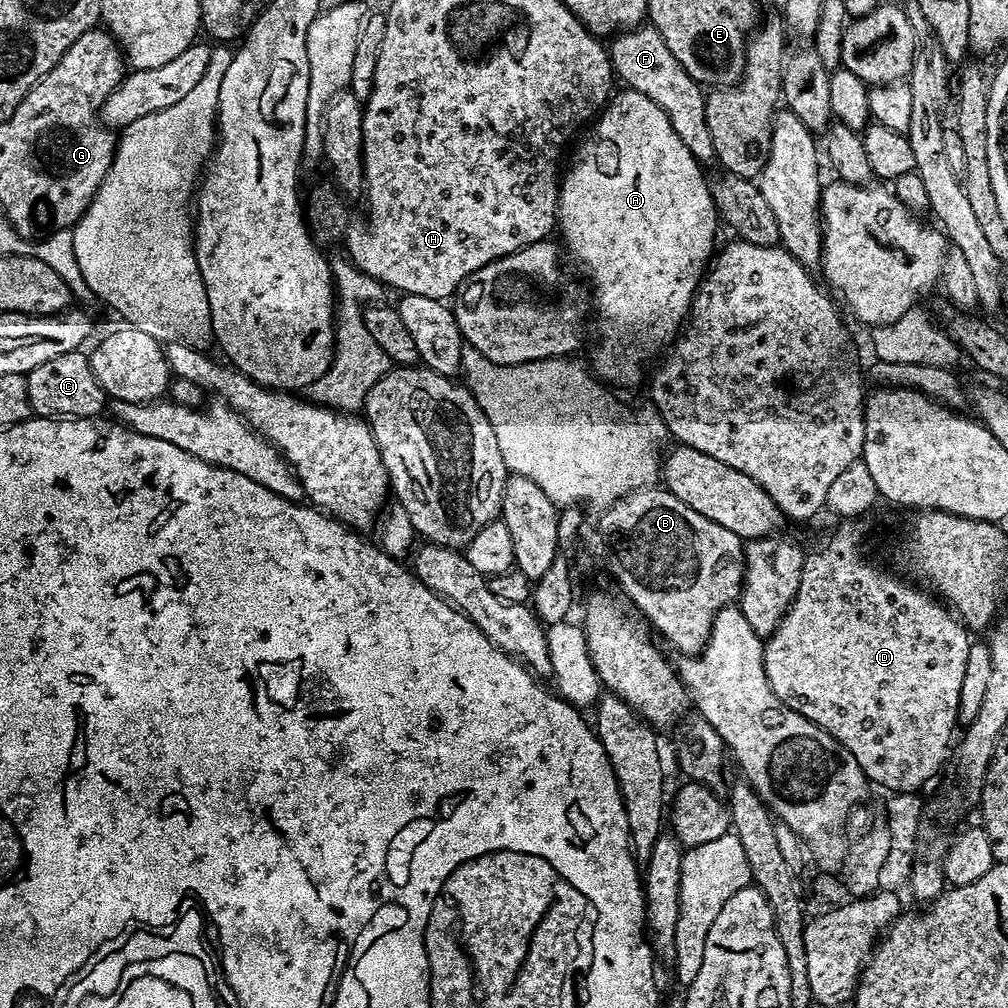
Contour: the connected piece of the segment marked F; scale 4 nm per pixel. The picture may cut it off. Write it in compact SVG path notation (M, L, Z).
M637 26L624 30L611 41L610 55L615 75L625 80L627 87L638 94L646 94L650 102L654 102L670 118L670 126L674 126L674 134L682 138L682 146L690 150L690 154L701 164L708 166L716 160L714 141L710 139L710 126L706 126L706 92L705 89L670 54L666 42L662 42L662 34L651 26Z

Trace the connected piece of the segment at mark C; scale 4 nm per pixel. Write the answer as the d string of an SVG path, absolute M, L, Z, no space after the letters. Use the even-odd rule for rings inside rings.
M80 350L58 354L58 358L42 362L42 366L34 366L34 370L26 373L26 390L32 411L40 418L99 416L105 411L106 397L102 386L98 386L98 378L94 378L94 370L90 370L88 357Z

